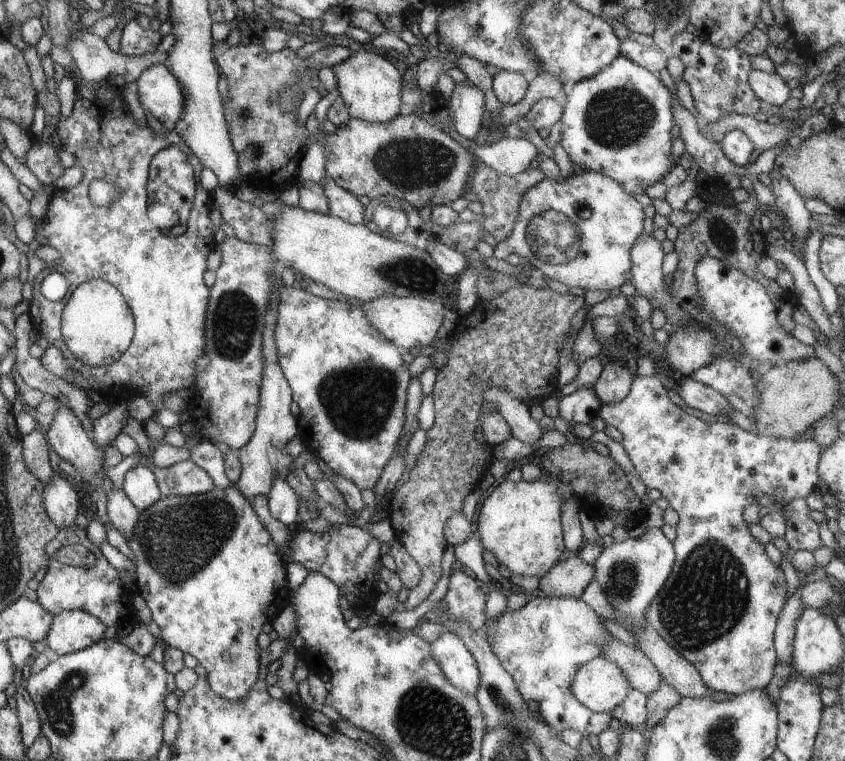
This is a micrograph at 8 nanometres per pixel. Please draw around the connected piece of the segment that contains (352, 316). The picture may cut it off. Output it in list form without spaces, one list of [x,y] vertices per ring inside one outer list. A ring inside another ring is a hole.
[[[283,285],[276,348],[300,408],[298,421],[306,448],[359,489],[374,490],[397,450],[405,423],[410,374],[395,343],[372,326],[362,307]]]

